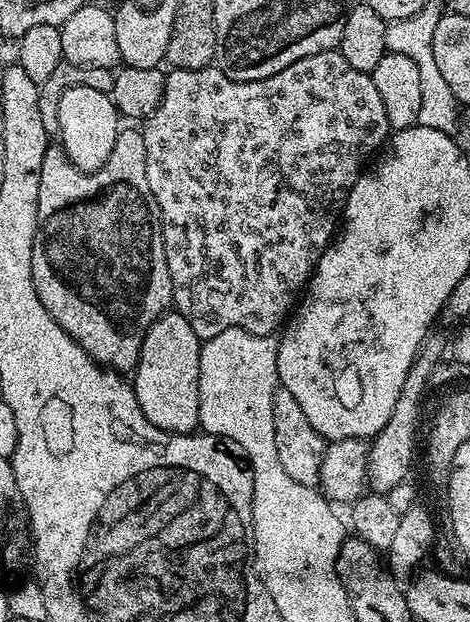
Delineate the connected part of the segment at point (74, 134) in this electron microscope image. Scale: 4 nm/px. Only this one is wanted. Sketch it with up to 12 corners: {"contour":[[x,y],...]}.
{"contour":[[106,92],[55,101],[59,145],[85,174],[111,155],[121,116]]}

